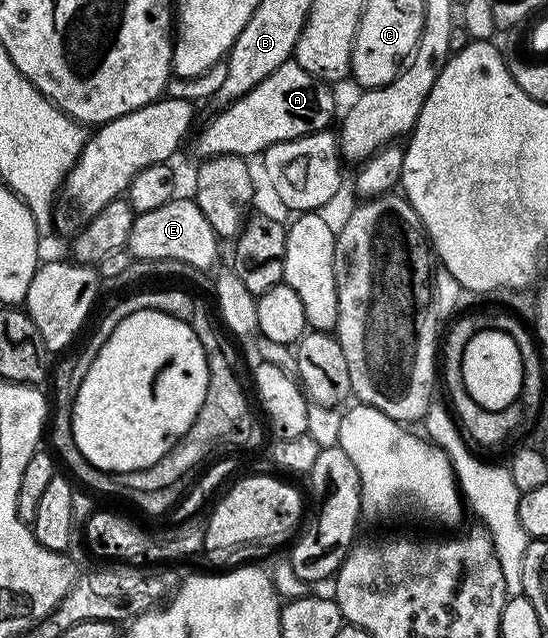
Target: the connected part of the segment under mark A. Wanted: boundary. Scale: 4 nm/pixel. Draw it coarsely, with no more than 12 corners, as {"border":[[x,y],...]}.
{"border":[[295,60],[216,111],[200,157],[330,129],[337,98]]}

